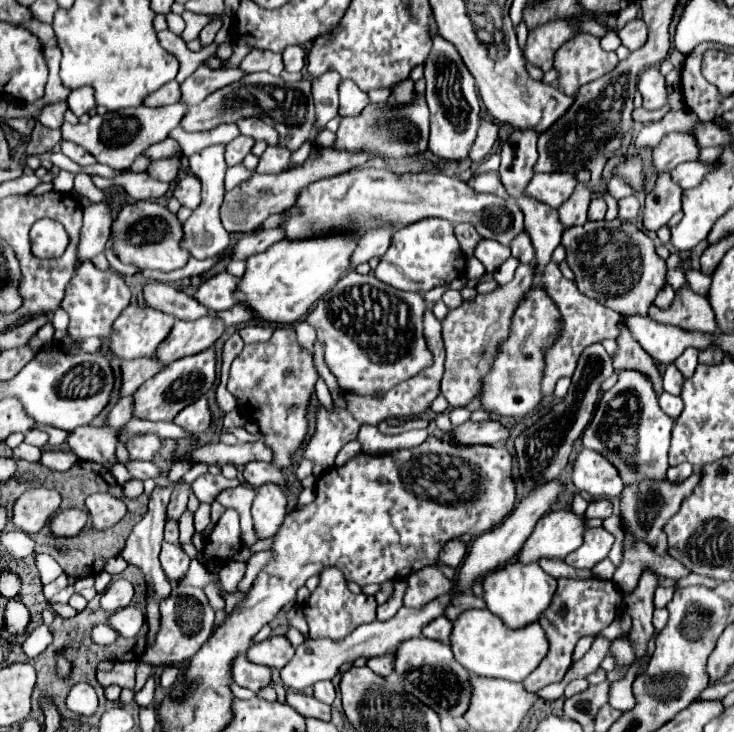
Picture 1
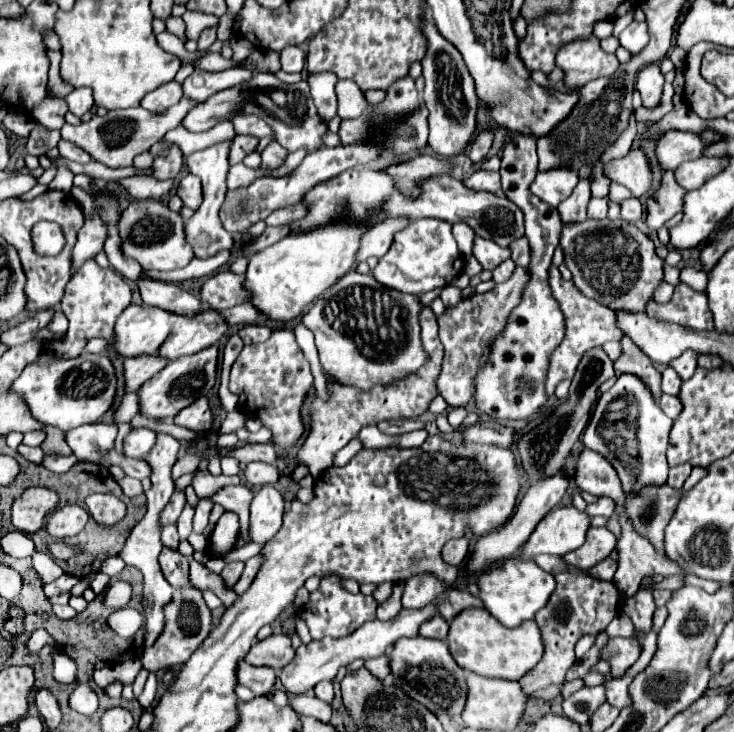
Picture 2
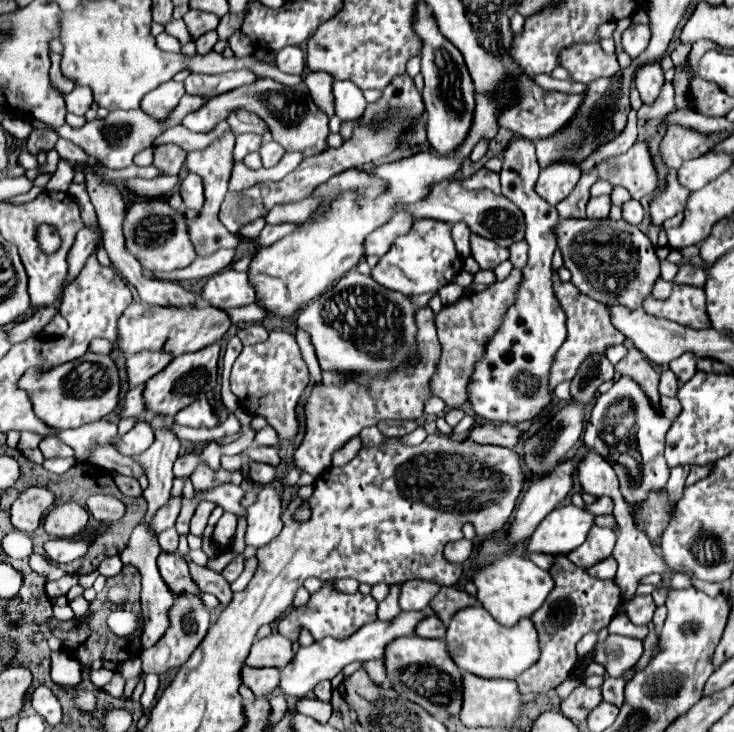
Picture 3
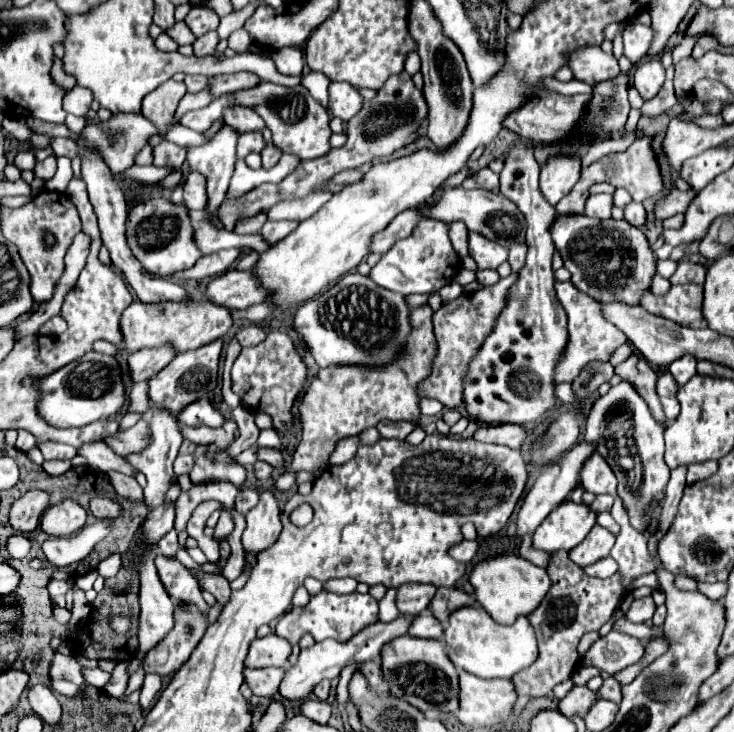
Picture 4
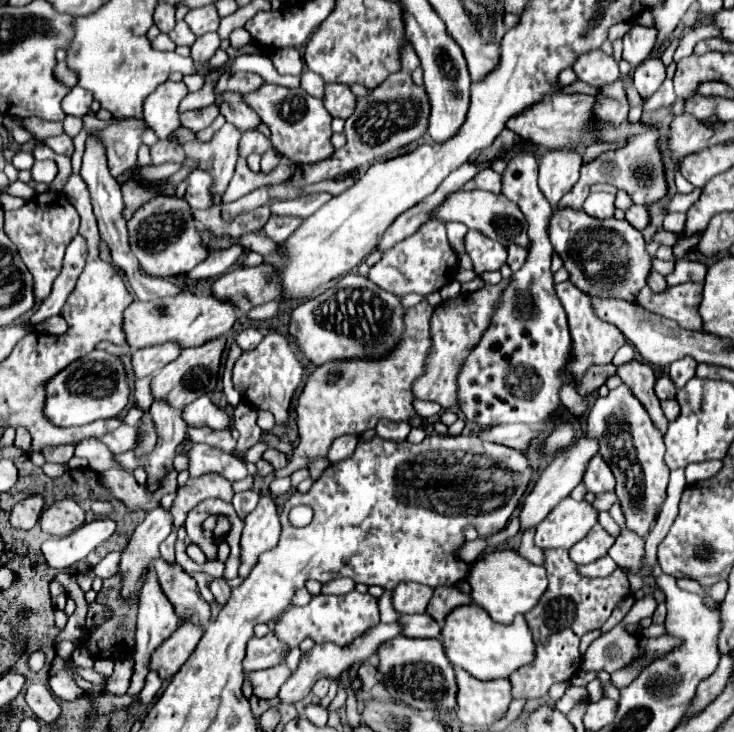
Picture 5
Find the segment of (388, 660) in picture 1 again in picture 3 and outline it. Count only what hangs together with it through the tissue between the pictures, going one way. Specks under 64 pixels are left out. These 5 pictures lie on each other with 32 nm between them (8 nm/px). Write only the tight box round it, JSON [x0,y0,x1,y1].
[364,658,386,684]

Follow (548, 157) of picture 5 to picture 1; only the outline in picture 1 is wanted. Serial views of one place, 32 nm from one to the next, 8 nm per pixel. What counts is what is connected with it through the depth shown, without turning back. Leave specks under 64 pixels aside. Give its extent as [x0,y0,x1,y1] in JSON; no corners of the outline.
[524,172,576,208]

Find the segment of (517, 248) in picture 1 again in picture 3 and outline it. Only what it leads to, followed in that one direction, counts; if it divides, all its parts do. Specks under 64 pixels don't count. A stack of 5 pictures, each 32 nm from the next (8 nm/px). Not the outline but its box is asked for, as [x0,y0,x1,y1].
[510,240,528,268]

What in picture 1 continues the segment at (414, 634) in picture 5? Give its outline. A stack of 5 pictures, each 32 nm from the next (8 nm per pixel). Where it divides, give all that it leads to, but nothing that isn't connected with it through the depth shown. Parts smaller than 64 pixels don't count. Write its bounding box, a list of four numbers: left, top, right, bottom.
[422,616,452,642]

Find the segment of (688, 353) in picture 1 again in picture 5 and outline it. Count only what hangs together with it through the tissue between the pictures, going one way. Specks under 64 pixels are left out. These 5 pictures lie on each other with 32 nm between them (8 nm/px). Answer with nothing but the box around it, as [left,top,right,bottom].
[668,356,696,388]

